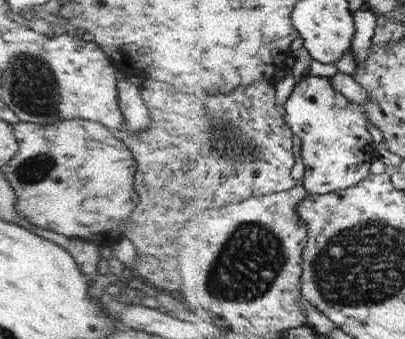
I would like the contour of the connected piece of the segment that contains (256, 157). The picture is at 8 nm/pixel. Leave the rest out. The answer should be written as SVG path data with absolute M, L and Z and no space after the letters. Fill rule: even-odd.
M144 78L140 92L147 106L151 121L141 133L125 133L122 143L130 148L136 160L134 189L139 202L125 224L122 236L136 247L134 272L139 273L150 285L177 296L182 290L179 268L180 232L185 223L218 204L240 204L255 196L284 192L297 188L292 176L296 166L293 128L278 110L278 91L275 82L262 81L249 87L240 87L227 93L196 91L183 93L171 84ZM214 130L224 136L222 142L214 140Z

